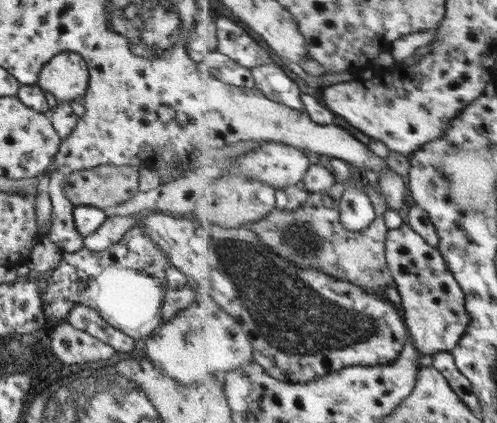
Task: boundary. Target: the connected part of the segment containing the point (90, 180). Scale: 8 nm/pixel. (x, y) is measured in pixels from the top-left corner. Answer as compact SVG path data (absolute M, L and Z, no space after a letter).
M98 165L91 169L73 171L66 176L64 193L76 205L92 206L109 210L116 205L127 203L138 190L139 170L136 165Z

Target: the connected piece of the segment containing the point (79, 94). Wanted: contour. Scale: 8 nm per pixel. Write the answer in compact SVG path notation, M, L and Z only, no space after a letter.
M74 53L55 55L39 71L38 86L60 102L81 100L88 90L89 70L86 62Z

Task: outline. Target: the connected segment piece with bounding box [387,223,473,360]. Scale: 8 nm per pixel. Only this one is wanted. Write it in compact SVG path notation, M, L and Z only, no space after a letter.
M410 223L389 232L387 256L398 290L403 298L406 322L412 340L420 352L420 360L428 354L453 351L473 322L467 308L467 296L449 261L439 247L416 232Z

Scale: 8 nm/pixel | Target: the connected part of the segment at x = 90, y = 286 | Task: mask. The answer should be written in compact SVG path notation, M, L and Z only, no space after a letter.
M140 225L130 228L120 241L102 252L92 252L84 247L73 253L64 252L59 264L50 272L46 290L42 291L42 299L44 299L42 309L46 320L65 319L72 308L86 305L98 311L112 327L141 342L143 338L156 331L163 322L161 308L166 298L166 291L169 289L165 271L170 266L166 253L150 239L148 231Z

